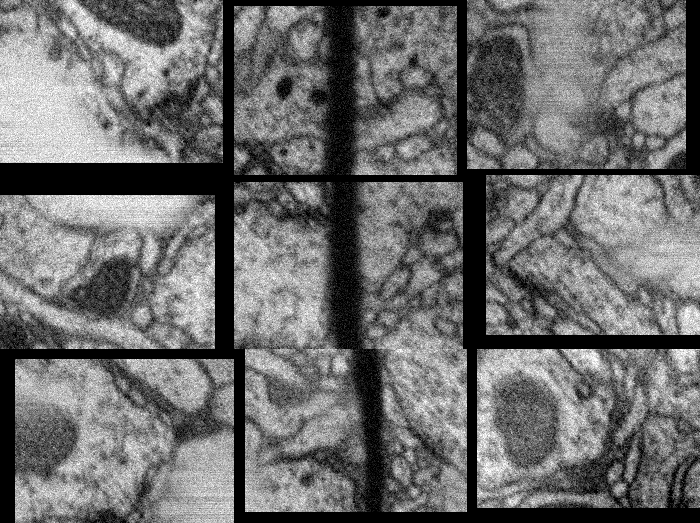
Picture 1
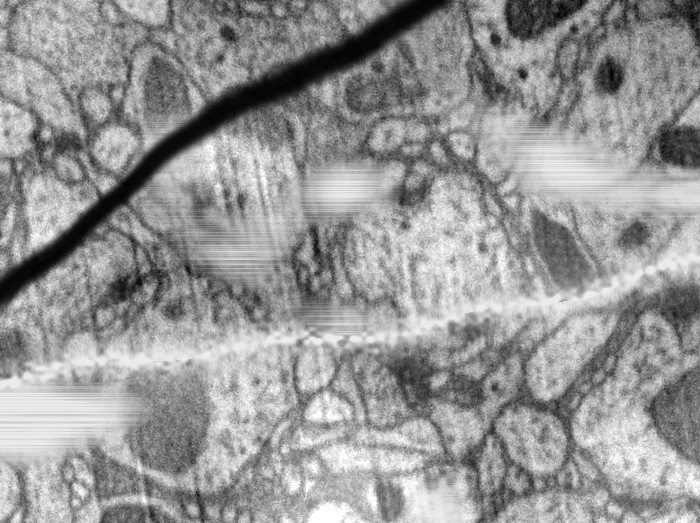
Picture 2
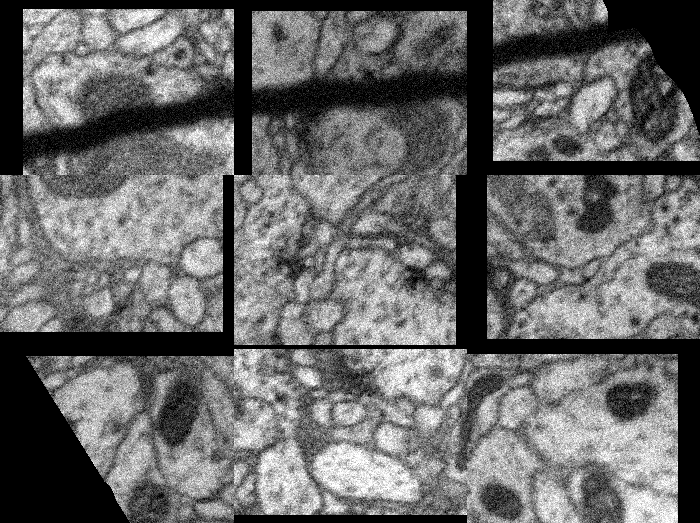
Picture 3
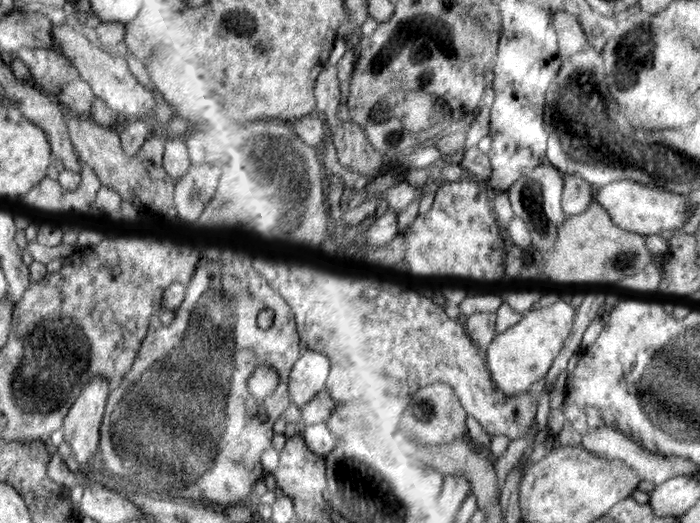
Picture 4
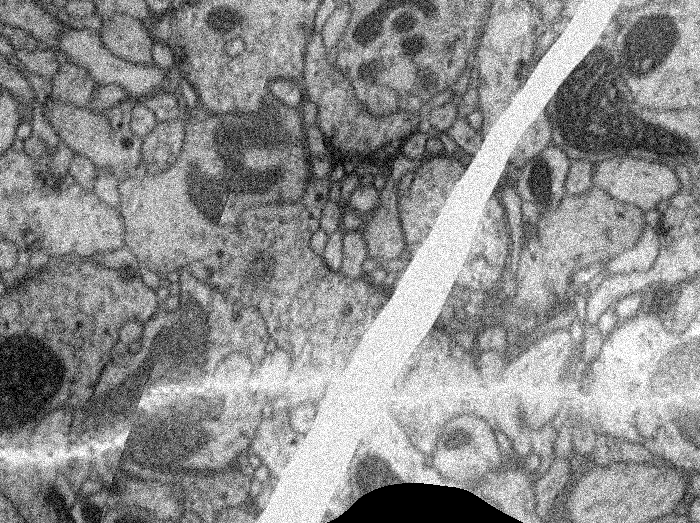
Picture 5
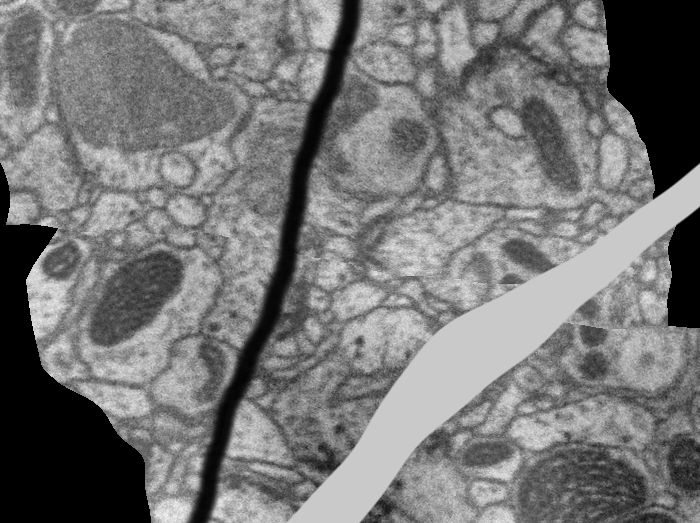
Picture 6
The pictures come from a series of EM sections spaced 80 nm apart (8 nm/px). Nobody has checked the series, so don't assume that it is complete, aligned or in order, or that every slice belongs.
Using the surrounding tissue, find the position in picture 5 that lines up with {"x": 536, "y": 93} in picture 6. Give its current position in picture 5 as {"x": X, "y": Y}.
{"x": 212, "y": 13}

